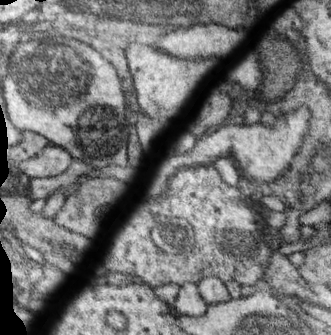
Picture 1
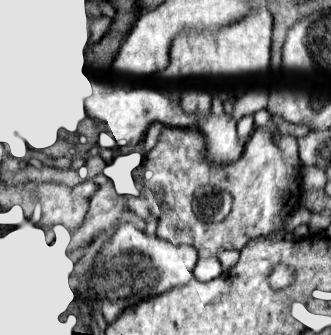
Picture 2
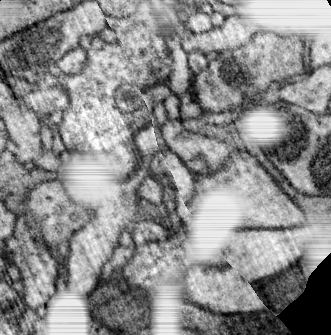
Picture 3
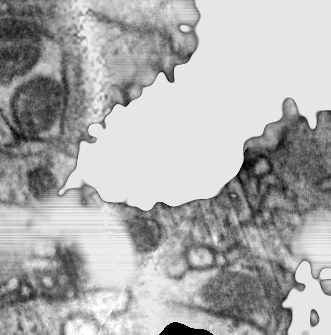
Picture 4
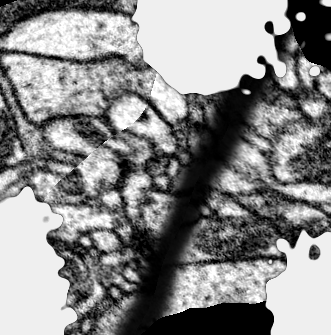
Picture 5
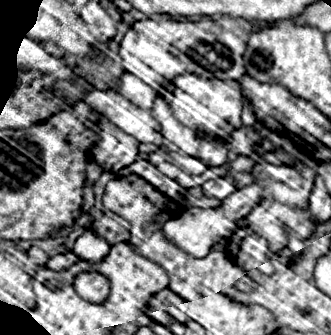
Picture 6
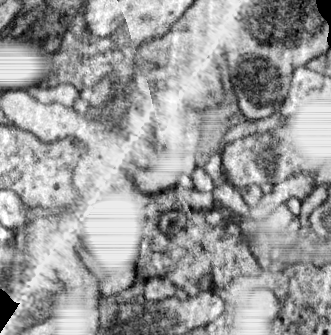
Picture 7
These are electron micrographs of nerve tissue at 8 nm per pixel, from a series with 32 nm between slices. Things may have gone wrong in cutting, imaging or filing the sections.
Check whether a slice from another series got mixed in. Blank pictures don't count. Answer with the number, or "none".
6

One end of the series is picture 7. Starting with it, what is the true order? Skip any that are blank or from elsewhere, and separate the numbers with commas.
7, 3, 5, 4, 2, 1

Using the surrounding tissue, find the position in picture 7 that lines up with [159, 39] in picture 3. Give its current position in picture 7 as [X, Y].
[240, 236]

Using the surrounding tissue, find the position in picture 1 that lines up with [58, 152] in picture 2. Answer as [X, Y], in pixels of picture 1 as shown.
[326, 216]

